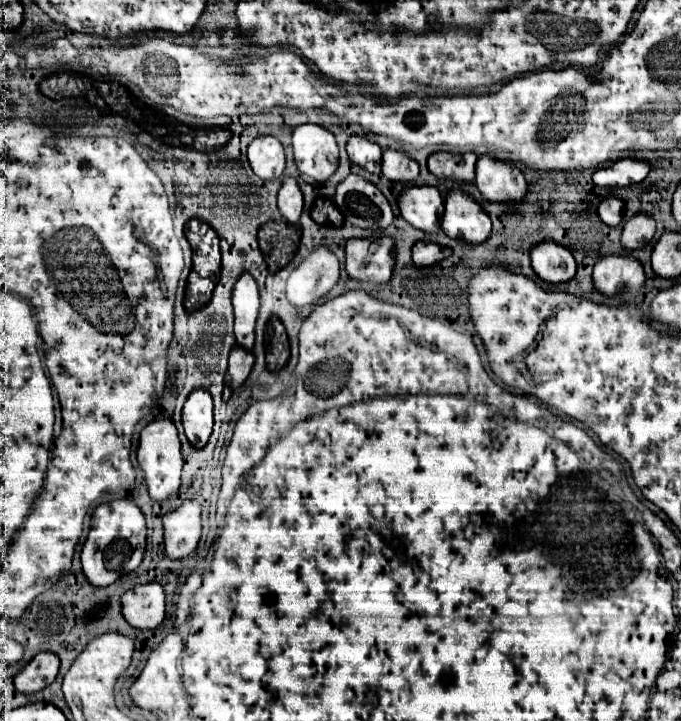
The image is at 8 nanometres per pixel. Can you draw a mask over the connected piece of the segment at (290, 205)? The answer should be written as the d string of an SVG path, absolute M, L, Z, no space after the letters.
M284 177L282 189L278 191L278 209L288 223L298 223L302 215L302 191L294 177Z

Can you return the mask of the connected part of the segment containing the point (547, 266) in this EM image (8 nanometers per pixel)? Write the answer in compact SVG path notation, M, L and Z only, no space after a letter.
M536 245L532 249L532 269L534 273L546 281L546 283L566 283L576 275L576 261L568 249L562 249L562 245Z

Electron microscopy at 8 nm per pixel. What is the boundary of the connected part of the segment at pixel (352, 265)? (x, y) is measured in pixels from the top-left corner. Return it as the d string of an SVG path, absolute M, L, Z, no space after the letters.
M350 239L346 243L346 271L354 281L386 285L394 267L392 243L386 239L386 243L382 243L382 247L378 247L372 255L370 243L370 239Z

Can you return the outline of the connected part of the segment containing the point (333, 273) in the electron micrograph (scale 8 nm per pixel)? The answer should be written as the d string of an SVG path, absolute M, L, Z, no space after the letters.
M314 249L288 277L286 297L296 307L316 305L338 281L338 259L328 249Z

